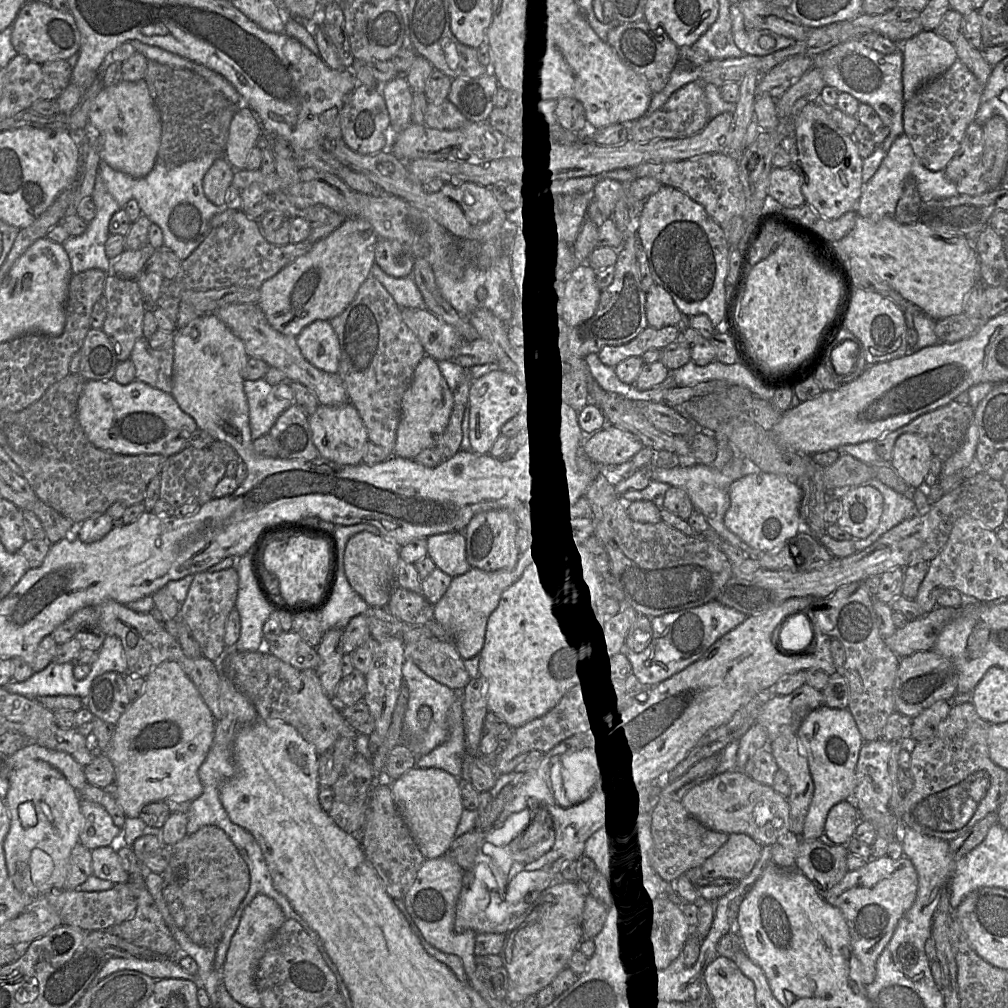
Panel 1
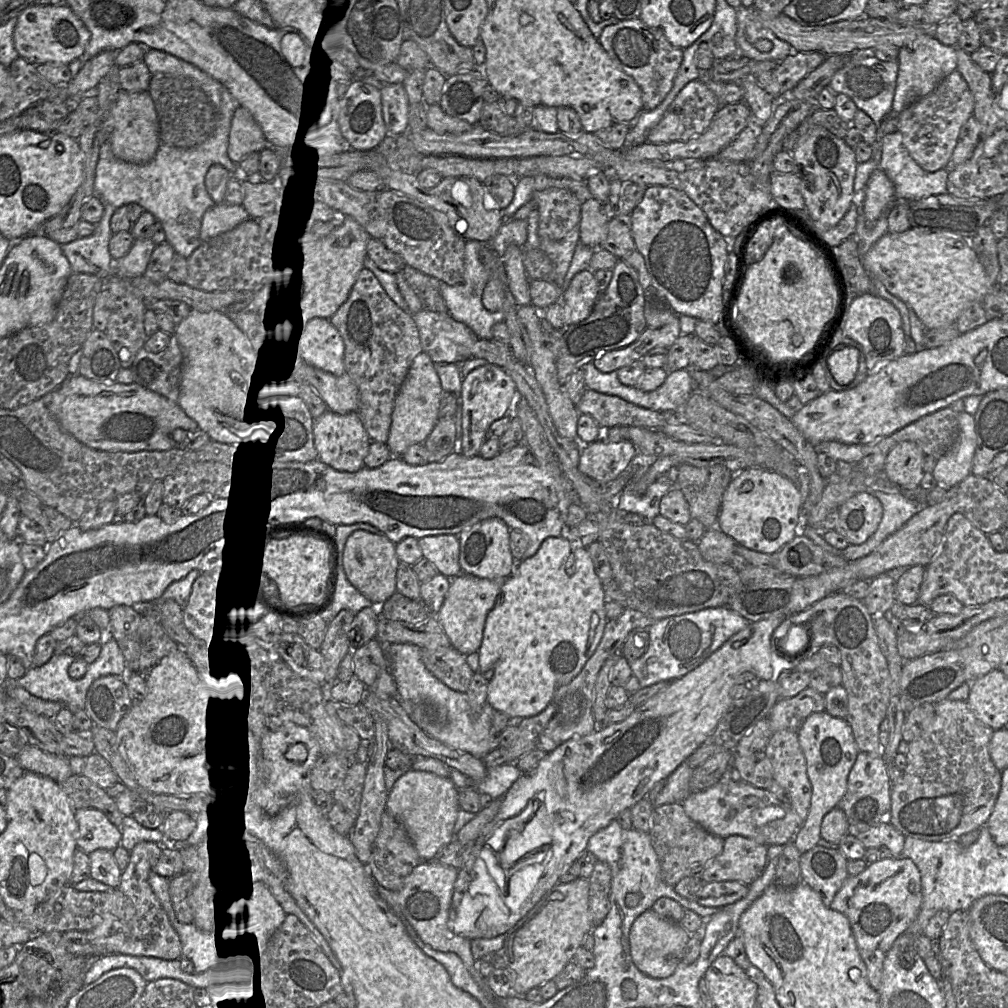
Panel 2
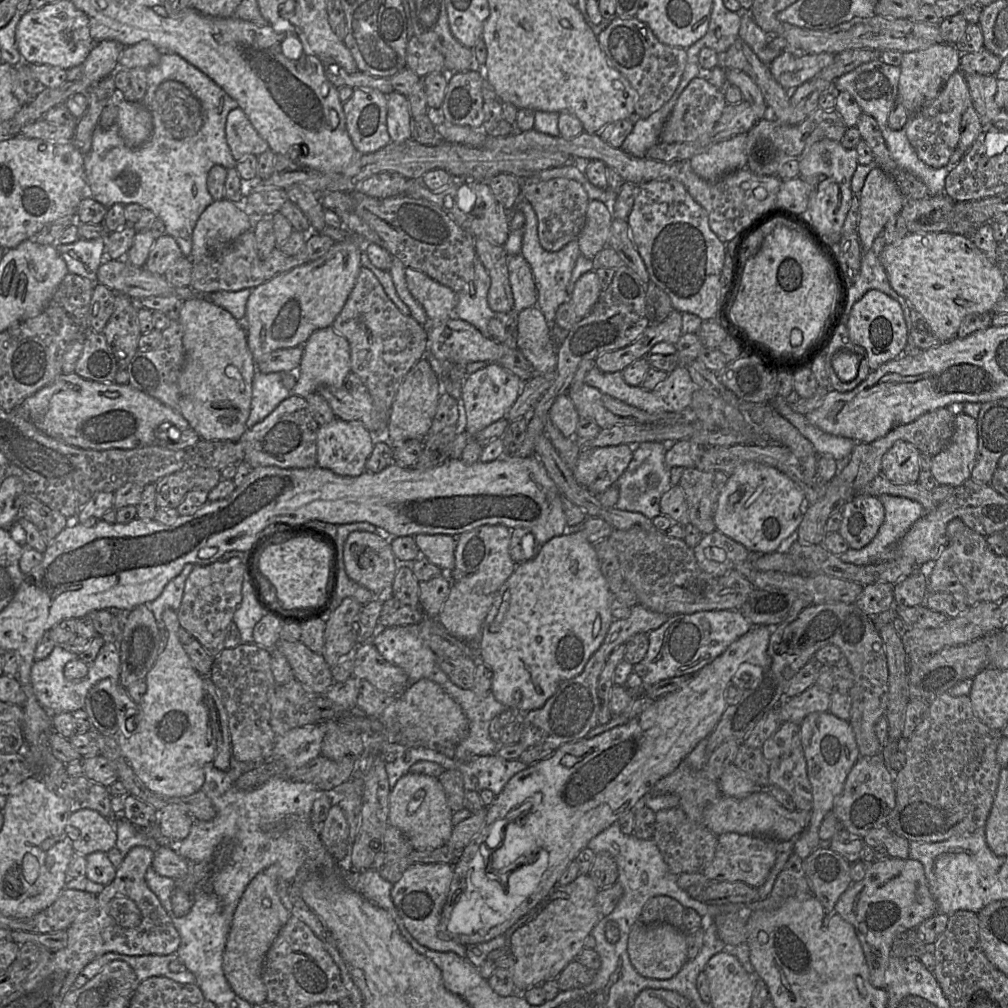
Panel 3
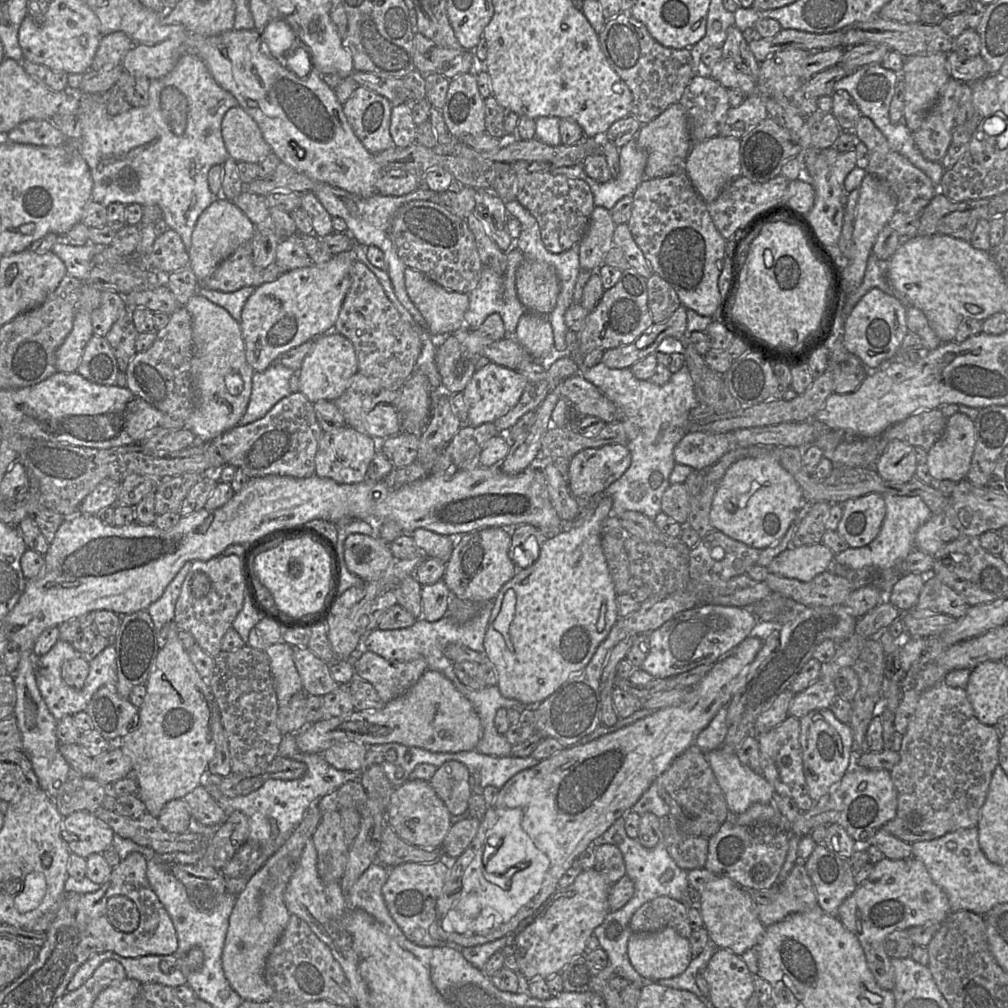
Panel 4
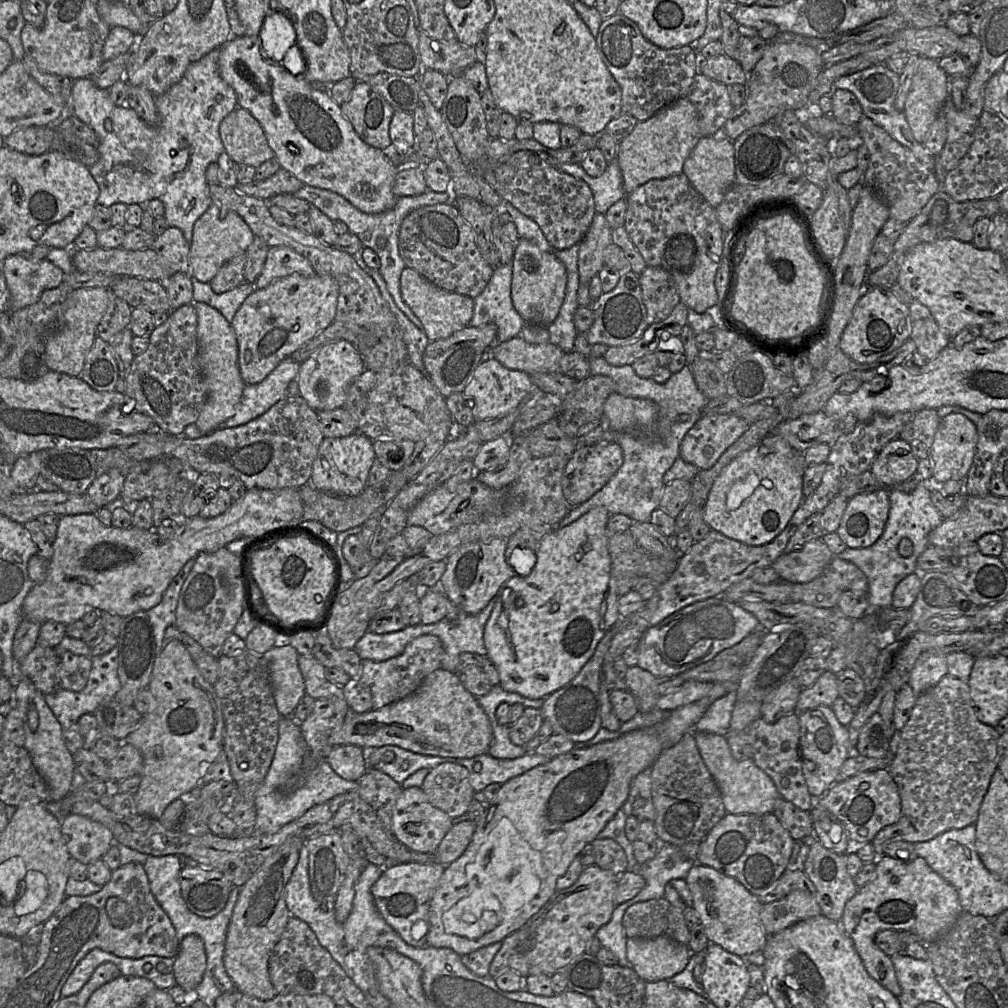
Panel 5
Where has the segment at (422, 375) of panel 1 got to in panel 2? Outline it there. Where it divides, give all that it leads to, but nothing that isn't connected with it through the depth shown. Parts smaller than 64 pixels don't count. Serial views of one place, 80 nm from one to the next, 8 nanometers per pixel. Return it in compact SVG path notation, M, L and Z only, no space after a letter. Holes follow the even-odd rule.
M420 353L413 360L394 400L391 426L386 443L392 456L400 457L409 446L425 442L439 420L438 412L443 393L435 364L426 353Z

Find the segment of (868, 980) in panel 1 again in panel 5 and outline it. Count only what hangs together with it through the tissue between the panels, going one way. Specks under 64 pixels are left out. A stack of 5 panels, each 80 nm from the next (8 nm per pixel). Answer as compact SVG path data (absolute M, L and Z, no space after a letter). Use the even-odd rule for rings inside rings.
M882 855L873 863L876 864L874 877L846 903L839 923L852 939L868 974L898 997L901 988L893 963L876 946L875 935L882 930L907 930L917 934L927 945L943 936L955 924L963 909L955 888L933 871L923 858L918 856L911 862L905 862Z

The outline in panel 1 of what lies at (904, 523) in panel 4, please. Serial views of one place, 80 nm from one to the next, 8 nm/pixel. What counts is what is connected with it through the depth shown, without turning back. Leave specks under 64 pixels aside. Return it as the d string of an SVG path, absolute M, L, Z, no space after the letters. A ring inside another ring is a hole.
M872 479L864 485L870 485L882 494L883 511L879 524L873 533L864 539L853 539L853 546L856 552L863 551L887 531L917 514L915 512L915 504L910 495L900 494L877 479Z

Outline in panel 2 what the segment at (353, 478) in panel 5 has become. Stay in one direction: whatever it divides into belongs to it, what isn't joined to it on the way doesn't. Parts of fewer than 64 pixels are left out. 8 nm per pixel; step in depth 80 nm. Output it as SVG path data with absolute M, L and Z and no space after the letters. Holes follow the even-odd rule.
M327 410L313 420L314 445L318 459L341 472L357 472L364 467L364 459L369 451L369 438L357 412L344 415Z

